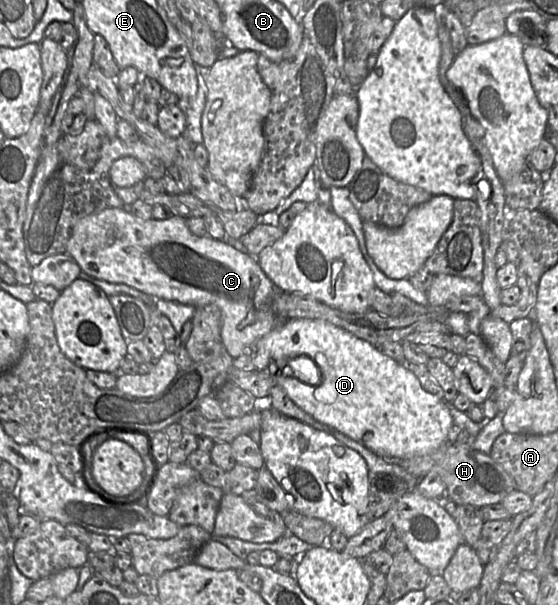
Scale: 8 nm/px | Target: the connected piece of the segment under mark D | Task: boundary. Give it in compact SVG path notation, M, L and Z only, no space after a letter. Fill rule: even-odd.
M294 318L283 321L259 338L252 348L233 358L232 367L268 370L289 398L316 421L333 427L378 455L404 458L429 454L447 441L454 425L449 404L427 392L414 373L371 343L321 319ZM297 356L308 356L316 364L321 374L317 385L302 382L286 367Z

